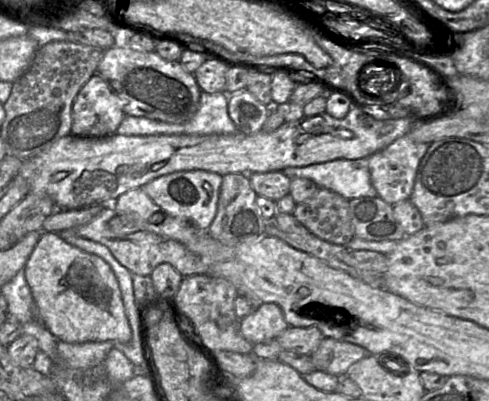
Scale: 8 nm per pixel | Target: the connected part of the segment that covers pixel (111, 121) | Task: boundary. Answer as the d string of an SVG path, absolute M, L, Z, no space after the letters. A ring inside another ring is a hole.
M95 73L80 89L72 104L71 134L105 137L116 133L125 114L106 81Z

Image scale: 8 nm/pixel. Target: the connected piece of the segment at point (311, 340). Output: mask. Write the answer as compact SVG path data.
M289 326L276 340L283 350L291 350L299 354L311 355L319 346L325 336L316 327Z

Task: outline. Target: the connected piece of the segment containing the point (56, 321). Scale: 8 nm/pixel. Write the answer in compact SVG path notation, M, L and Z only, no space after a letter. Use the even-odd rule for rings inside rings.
M47 232L42 234L24 271L38 317L58 340L66 343L131 340L132 330L118 281L101 257L72 246L58 233Z

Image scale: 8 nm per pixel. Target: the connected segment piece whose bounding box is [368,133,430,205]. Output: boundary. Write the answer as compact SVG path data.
M407 133L369 156L371 183L377 191L377 196L391 205L409 199L414 188L419 163L427 152L429 145L413 141Z

